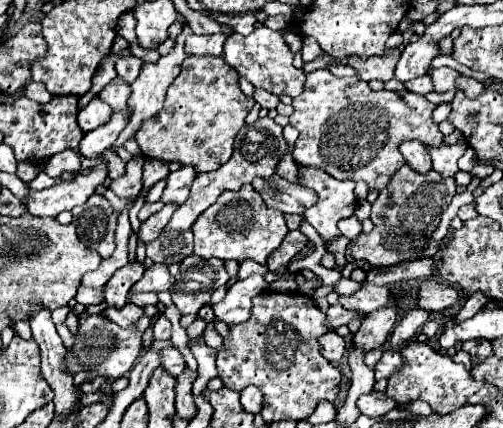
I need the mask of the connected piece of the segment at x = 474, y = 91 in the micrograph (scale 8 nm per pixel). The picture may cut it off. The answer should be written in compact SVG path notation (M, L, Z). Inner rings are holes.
M462 78L462 80L458 80L456 82L456 88L462 90L468 98L482 96L482 84L478 80L474 80L474 78Z

